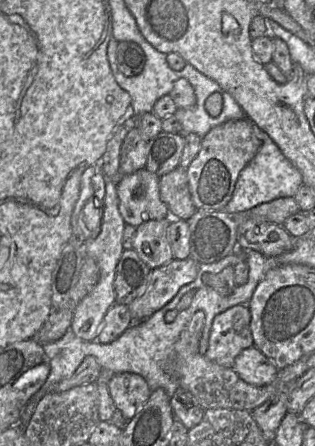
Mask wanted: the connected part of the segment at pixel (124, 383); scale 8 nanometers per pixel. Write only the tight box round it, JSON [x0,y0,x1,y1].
[107,372,151,421]

